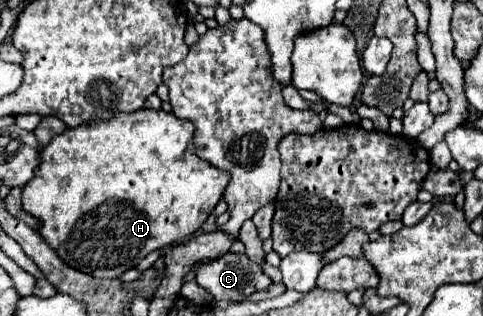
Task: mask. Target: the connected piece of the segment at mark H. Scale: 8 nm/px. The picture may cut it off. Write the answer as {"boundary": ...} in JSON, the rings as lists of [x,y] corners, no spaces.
{"boundary":[[[163,109],[115,115],[111,121],[89,123],[83,129],[83,133],[77,133],[79,129],[65,129],[43,147],[41,167],[37,167],[37,175],[21,193],[23,209],[41,219],[41,237],[61,261],[81,273],[117,279],[127,269],[137,267],[147,253],[193,235],[213,213],[229,183],[225,171],[197,159],[193,151],[193,125]]]}

